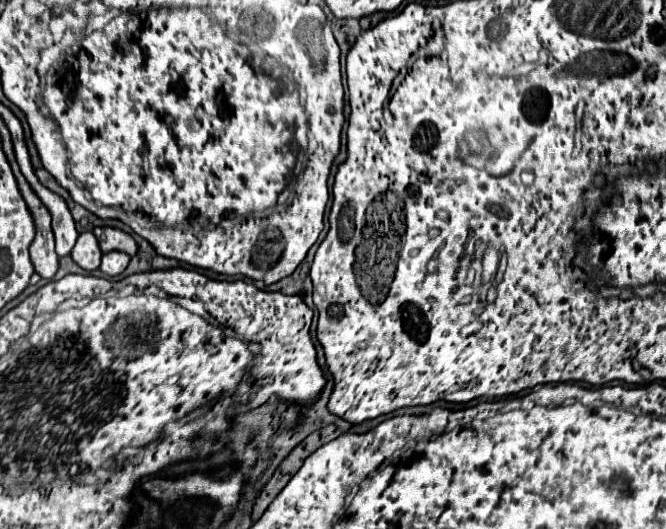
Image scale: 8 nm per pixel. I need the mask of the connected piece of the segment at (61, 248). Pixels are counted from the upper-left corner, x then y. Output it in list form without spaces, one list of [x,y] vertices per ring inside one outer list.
[[[36,175],[30,177],[30,187],[32,191],[36,191],[36,195],[40,197],[40,201],[44,203],[44,207],[50,211],[52,215],[52,229],[54,229],[54,237],[56,237],[56,253],[58,257],[66,257],[70,255],[76,239],[78,239],[78,231],[74,225],[74,219],[64,203],[62,197],[58,197],[56,193],[48,191],[44,185],[40,185],[40,181],[36,179]]]

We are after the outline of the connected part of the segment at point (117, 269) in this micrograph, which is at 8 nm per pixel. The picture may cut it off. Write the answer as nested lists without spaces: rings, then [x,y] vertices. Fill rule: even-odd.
[[[110,251],[102,257],[102,265],[100,265],[100,271],[114,277],[114,275],[120,275],[124,273],[124,269],[128,267],[128,261],[130,257],[126,253],[120,253],[120,251]]]

